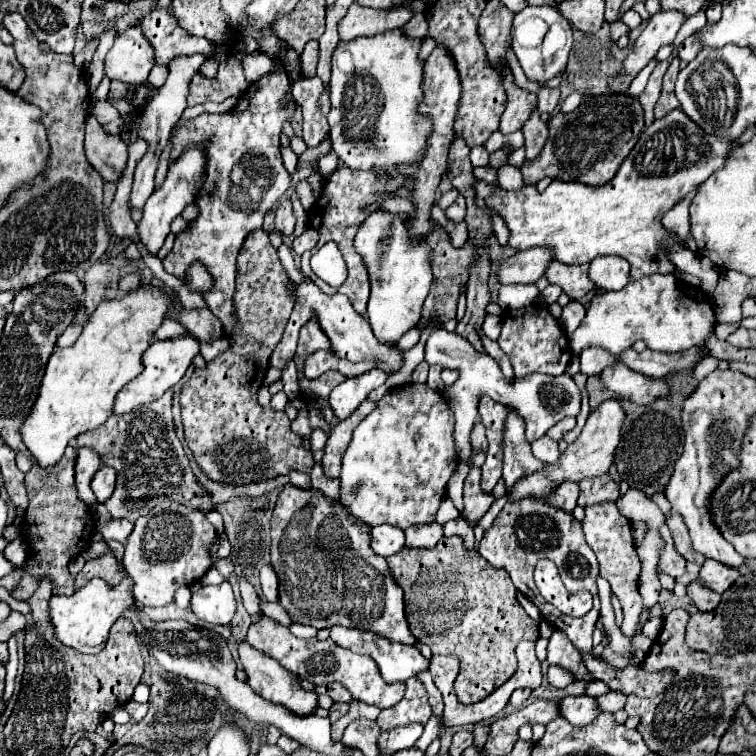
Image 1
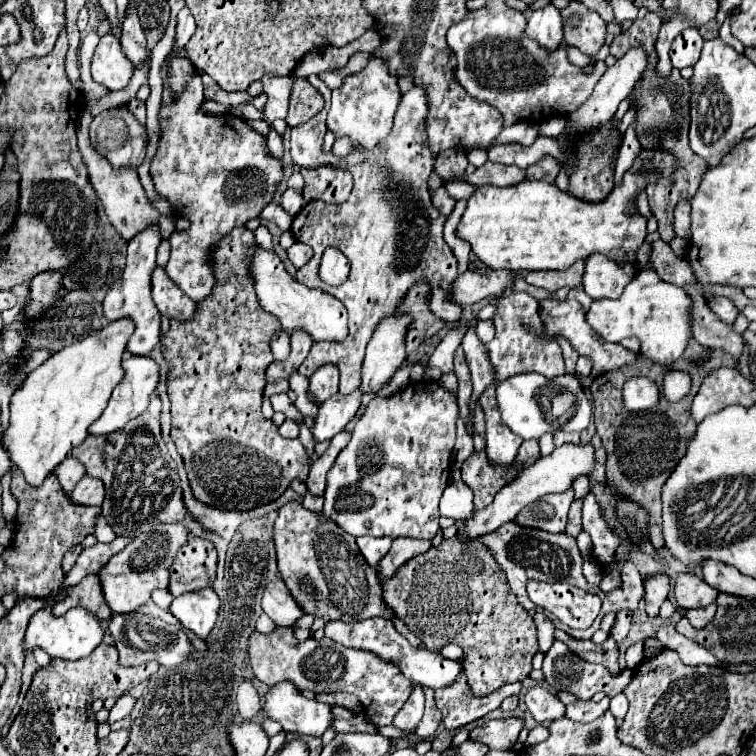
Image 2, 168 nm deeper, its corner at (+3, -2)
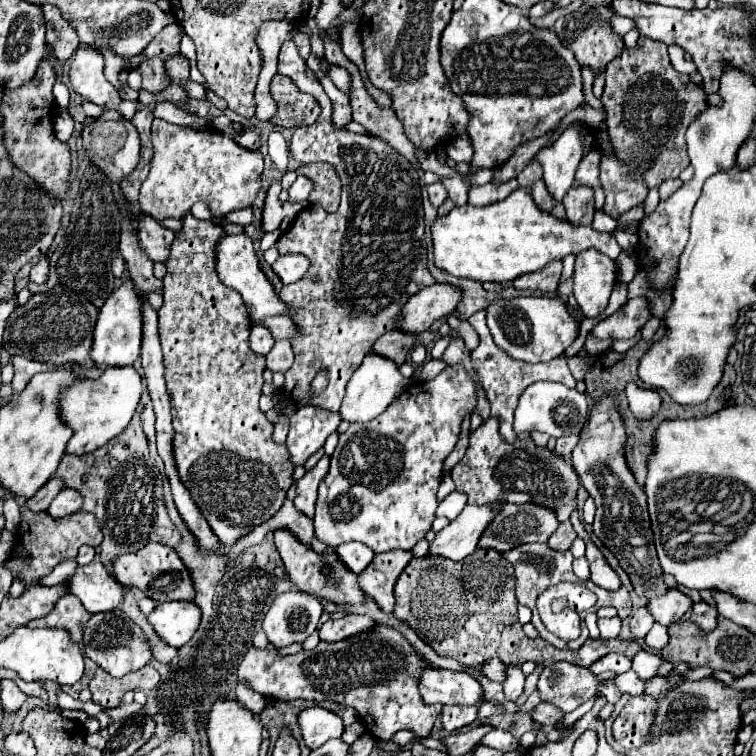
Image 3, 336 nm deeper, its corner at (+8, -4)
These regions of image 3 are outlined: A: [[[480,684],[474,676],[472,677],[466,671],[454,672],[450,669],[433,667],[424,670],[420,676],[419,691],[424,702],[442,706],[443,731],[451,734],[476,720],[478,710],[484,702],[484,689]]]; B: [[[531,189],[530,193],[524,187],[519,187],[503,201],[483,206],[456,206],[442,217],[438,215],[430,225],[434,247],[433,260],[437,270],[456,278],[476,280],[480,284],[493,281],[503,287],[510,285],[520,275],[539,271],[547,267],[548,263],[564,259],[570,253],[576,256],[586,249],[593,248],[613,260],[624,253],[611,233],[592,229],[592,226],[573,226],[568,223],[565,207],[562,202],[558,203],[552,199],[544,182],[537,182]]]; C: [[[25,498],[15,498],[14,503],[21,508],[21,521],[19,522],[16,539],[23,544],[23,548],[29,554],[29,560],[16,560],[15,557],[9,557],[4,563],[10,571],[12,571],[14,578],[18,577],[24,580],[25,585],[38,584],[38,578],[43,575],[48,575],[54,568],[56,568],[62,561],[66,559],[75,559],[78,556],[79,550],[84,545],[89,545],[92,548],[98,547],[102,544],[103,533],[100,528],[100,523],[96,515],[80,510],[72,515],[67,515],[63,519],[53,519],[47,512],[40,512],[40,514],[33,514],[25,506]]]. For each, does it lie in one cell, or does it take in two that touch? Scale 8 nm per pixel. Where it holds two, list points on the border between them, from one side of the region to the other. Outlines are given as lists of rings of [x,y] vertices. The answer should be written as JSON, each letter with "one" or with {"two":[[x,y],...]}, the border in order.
{"A":{"two":[[483,700],[481,699],[475,705],[442,706]]},"B":{"two":[[531,193],[531,198],[541,210],[547,211],[557,218],[565,219]]},"C":"one"}

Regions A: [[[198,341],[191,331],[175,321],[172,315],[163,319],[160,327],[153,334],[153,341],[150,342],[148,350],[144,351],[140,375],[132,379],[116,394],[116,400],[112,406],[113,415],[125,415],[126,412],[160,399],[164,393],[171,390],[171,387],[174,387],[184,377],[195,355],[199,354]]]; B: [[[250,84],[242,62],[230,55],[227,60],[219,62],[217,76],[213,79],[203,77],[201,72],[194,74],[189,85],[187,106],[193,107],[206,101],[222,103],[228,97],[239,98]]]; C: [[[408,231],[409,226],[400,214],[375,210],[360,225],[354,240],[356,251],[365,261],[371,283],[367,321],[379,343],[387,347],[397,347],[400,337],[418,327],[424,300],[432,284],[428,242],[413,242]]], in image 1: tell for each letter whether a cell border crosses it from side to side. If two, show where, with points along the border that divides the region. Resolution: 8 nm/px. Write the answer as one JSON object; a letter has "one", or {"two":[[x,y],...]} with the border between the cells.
{"A":{"two":[[190,334],[176,335],[173,338],[164,340],[153,340]]},"B":"one","C":"one"}

